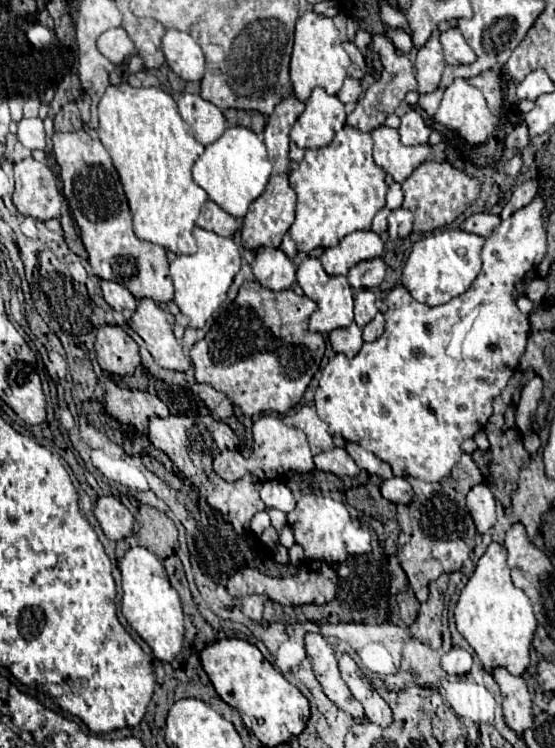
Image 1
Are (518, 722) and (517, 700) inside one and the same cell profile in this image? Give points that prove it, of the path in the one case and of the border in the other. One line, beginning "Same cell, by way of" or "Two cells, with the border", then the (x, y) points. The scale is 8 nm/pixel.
Same cell, by way of (518, 710)

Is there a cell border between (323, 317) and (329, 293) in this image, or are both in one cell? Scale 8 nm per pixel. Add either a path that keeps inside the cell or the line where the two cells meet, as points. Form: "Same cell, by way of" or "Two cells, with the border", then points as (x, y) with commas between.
Same cell, by way of (324, 306)

